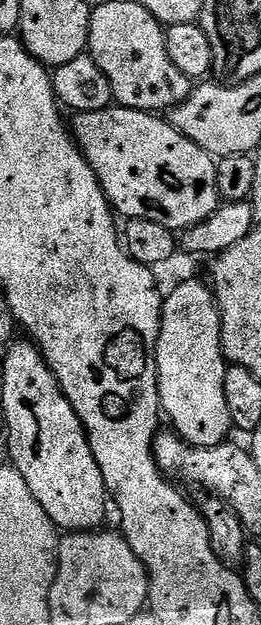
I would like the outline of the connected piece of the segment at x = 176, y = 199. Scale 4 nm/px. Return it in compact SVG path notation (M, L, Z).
M110 105L98 111L83 111L72 116L71 134L85 160L91 165L95 177L101 182L109 206L125 219L155 221L168 231L182 233L211 217L222 202L217 189L217 165L195 141L183 137L173 128L172 122L163 120L147 111L136 111L130 107Z

